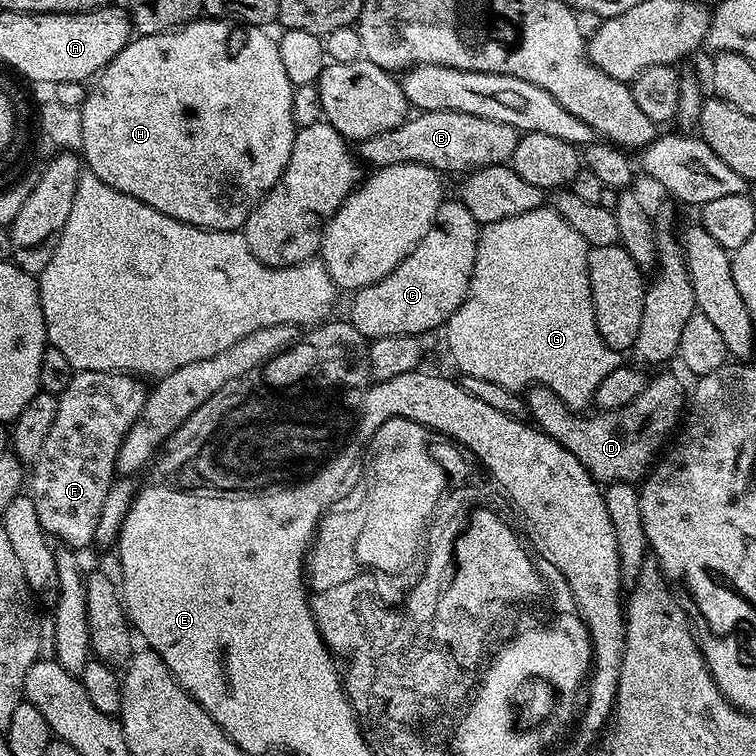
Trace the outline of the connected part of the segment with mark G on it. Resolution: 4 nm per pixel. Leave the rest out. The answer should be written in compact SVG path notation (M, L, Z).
M537 206L529 212L519 211L515 216L507 216L501 220L495 220L483 225L478 238L478 254L474 258L474 270L470 278L470 286L462 306L454 310L454 314L448 319L448 323L442 329L442 335L448 339L448 352L452 360L461 369L463 375L473 375L474 378L486 379L496 382L499 386L506 387L509 391L519 393L531 385L549 387L558 398L573 410L584 410L587 404L591 405L596 398L598 382L610 374L610 370L621 367L621 353L615 352L606 342L602 342L602 334L598 334L598 322L592 305L590 294L590 278L588 277L588 244L578 234L578 230L572 229L565 220L550 206Z

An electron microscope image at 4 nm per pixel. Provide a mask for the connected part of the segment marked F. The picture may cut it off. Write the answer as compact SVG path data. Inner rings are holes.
M76 372L70 386L60 393L54 426L50 426L50 434L42 445L42 454L38 454L36 463L30 468L30 495L38 510L41 526L49 537L57 536L61 545L81 550L95 541L104 495L112 487L117 475L118 450L130 426L134 426L138 414L142 414L142 406L148 397L149 389L146 384L144 388L144 384L143 379L127 372Z

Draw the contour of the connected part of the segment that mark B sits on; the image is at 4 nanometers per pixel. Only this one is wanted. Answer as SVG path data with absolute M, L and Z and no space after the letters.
M454 110L417 111L396 129L359 141L358 156L372 170L391 164L426 164L441 174L467 174L491 164L508 164L520 137L521 133L514 126L478 118L478 114L462 114Z

